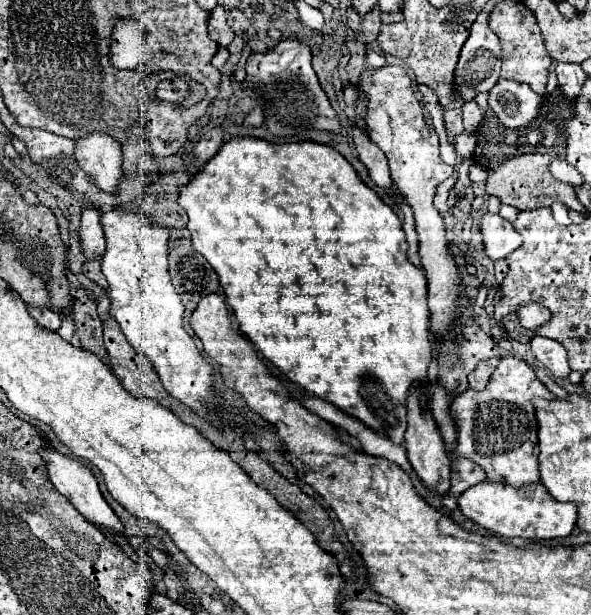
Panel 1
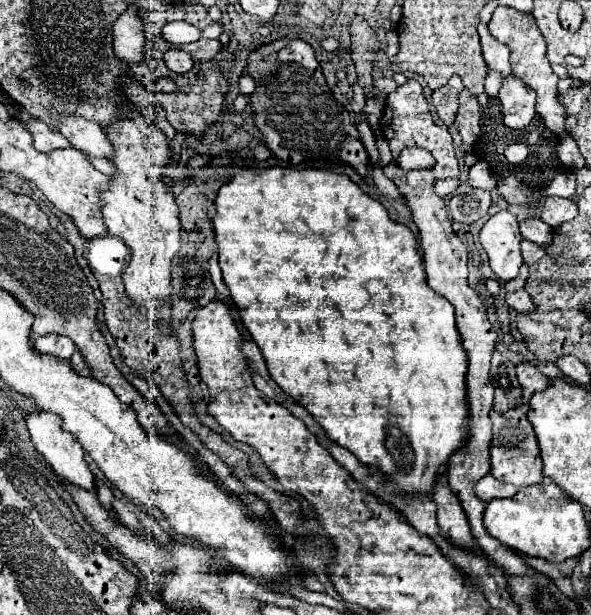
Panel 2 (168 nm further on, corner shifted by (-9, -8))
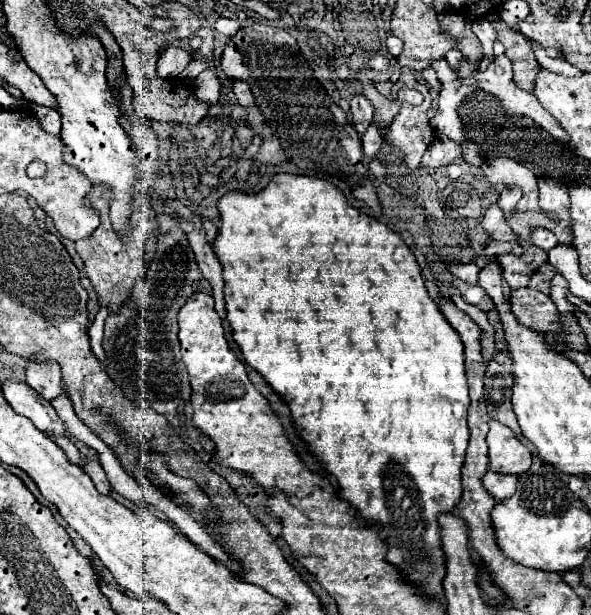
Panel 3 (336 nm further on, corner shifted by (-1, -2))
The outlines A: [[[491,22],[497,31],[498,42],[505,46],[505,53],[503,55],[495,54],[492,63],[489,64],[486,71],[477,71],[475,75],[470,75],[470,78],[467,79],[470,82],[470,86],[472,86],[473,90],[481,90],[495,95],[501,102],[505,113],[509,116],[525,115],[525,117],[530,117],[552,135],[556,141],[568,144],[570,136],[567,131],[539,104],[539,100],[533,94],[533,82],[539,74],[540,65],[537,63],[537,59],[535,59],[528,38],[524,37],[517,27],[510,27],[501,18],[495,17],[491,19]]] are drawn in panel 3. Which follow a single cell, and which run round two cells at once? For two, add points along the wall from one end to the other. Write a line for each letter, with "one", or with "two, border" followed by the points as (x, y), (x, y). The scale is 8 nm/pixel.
A: two, border (504, 54), (511, 63), (513, 82), (522, 90), (532, 93)

